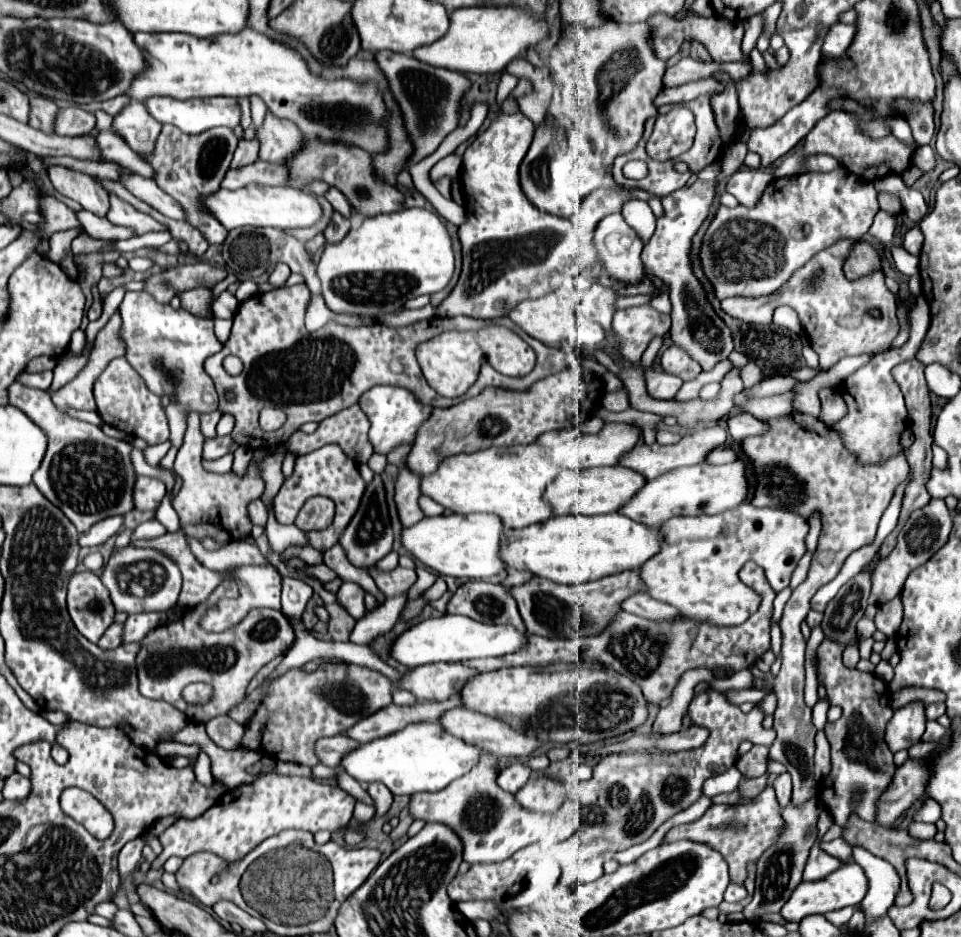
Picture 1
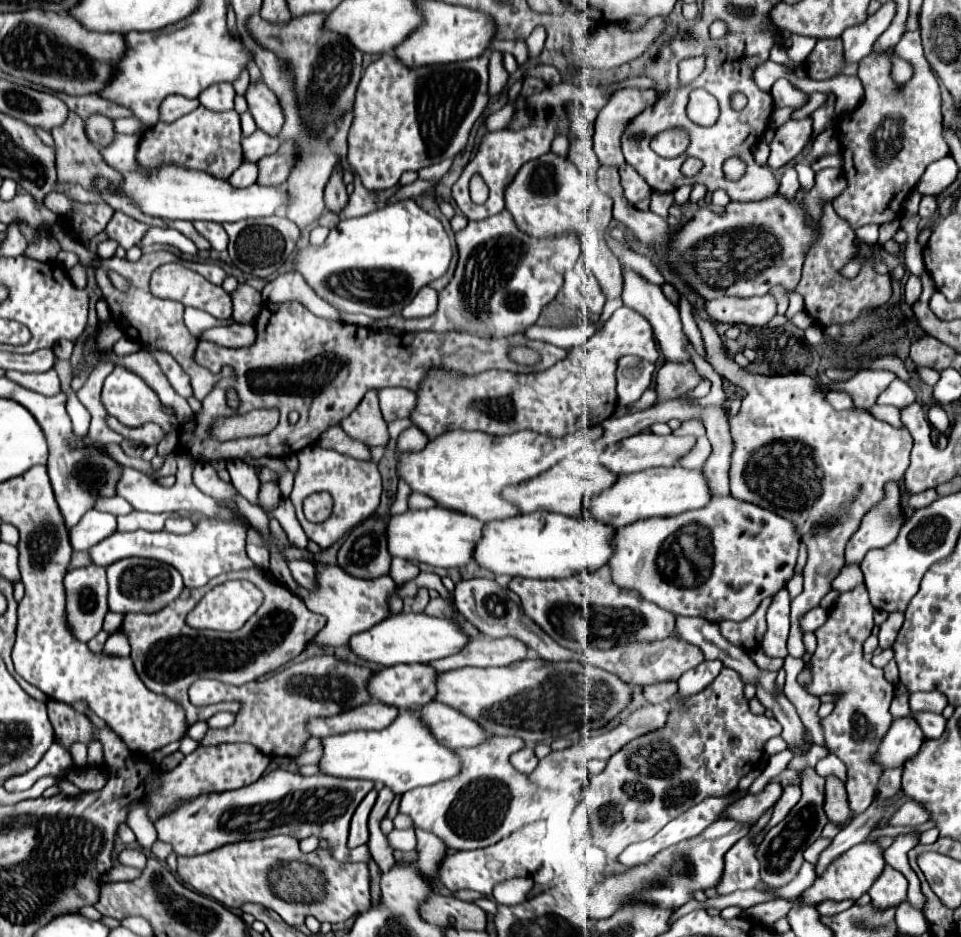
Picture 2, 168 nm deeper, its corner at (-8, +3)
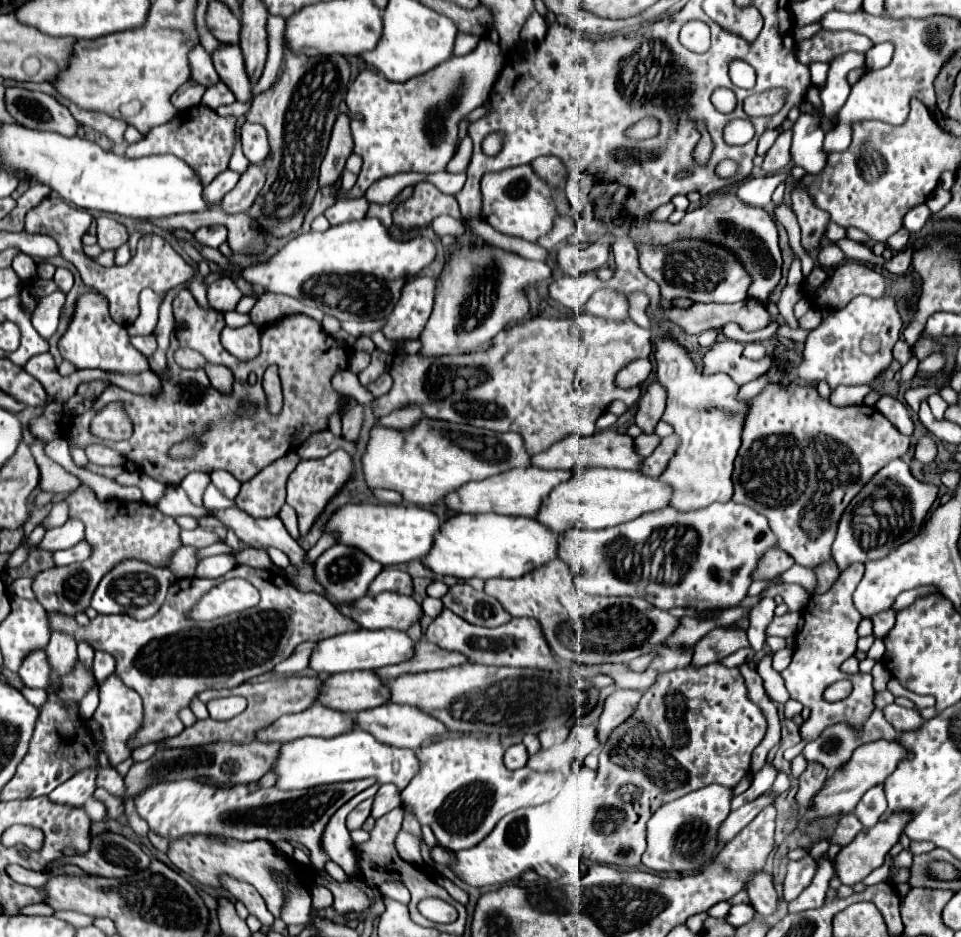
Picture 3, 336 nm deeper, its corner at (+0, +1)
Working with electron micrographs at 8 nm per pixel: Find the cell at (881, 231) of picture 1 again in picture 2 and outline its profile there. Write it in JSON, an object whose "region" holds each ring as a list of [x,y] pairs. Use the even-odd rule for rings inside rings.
{"region":[[[876,224],[858,228],[858,230],[856,230],[856,232],[858,232],[858,240],[864,242],[864,244],[872,244],[872,246],[874,246],[876,240],[878,240],[878,228],[880,228],[880,226],[876,226]]]}

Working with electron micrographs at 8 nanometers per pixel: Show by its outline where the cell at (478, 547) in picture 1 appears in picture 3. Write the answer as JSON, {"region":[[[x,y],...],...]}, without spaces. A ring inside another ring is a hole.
{"region":[[[344,504],[326,522],[324,534],[332,534],[336,544],[358,548],[382,566],[420,560],[428,554],[442,520],[426,508],[410,504]]]}

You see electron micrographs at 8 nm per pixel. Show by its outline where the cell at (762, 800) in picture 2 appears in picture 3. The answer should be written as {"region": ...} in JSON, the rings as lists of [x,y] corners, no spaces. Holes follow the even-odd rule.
{"region":[[[766,762],[764,768],[754,774],[750,788],[748,788],[746,792],[742,792],[740,796],[734,796],[734,798],[732,798],[732,808],[740,808],[740,806],[746,804],[748,800],[754,800],[758,794],[770,790],[770,788],[772,788],[772,782],[774,782],[774,778],[776,778],[776,774],[778,774],[778,770],[776,770],[770,762]]]}

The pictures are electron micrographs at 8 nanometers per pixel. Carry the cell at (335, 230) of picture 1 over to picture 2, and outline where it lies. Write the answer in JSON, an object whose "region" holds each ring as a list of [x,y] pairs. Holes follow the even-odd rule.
{"region":[[[336,170],[324,190],[324,200],[326,200],[326,208],[334,214],[340,214],[346,204],[348,204],[348,194],[346,194],[346,186],[342,184],[342,172]]]}

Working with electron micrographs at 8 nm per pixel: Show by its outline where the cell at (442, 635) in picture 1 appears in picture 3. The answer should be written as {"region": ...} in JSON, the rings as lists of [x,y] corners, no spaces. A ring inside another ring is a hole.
{"region":[[[358,630],[358,632],[344,632],[316,642],[316,648],[310,654],[308,668],[322,674],[336,674],[348,670],[376,670],[388,664],[398,664],[410,658],[414,652],[414,642],[408,638],[406,632],[400,630]]]}

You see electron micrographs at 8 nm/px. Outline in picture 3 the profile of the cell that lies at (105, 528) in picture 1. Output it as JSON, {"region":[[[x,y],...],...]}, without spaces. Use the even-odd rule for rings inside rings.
{"region":[[[68,520],[64,526],[46,530],[46,534],[44,534],[44,538],[40,540],[38,548],[54,552],[54,550],[70,548],[70,546],[78,544],[80,540],[82,540],[82,522],[78,522],[78,520]]]}

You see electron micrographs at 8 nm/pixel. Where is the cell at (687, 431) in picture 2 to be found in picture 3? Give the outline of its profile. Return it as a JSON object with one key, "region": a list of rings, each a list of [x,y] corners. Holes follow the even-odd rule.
{"region":[[[640,434],[634,438],[634,452],[640,454],[640,456],[648,456],[654,446],[658,446],[658,436],[652,434],[652,436],[646,436],[646,434]]]}

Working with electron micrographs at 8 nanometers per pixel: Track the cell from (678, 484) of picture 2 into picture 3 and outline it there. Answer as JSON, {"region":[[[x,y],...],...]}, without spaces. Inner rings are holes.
{"region":[[[586,468],[572,470],[574,476],[560,482],[548,496],[536,514],[540,524],[546,524],[554,532],[562,532],[574,526],[600,530],[618,526],[622,522],[634,520],[650,510],[660,510],[670,502],[670,486],[662,486],[656,478],[646,478],[644,474],[630,470],[610,470],[610,468]]]}

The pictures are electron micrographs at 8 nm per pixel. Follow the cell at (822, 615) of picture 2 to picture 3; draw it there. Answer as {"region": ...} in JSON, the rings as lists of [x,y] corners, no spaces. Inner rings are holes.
{"region":[[[788,612],[784,616],[772,618],[772,622],[766,628],[766,636],[782,636],[790,638],[798,632],[798,626],[802,626],[802,614],[800,612]]]}

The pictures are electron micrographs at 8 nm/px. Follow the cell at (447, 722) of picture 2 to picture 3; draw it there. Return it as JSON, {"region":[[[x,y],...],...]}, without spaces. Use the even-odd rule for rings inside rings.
{"region":[[[384,704],[384,706],[376,706],[374,710],[360,710],[356,714],[352,714],[354,718],[354,728],[366,730],[368,734],[372,734],[374,738],[378,738],[378,742],[384,742],[388,746],[398,746],[398,748],[420,748],[422,744],[434,740],[436,736],[448,732],[446,726],[442,726],[442,722],[438,722],[436,718],[430,718],[430,714],[412,708],[412,706],[404,706],[404,704]]]}

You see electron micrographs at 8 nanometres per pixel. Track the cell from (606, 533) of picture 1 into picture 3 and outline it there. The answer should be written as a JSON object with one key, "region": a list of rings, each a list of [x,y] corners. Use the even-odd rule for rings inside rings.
{"region":[[[456,514],[438,530],[430,552],[422,564],[438,576],[454,578],[518,578],[534,566],[556,558],[558,534],[548,530],[534,518],[502,516],[502,514]]]}

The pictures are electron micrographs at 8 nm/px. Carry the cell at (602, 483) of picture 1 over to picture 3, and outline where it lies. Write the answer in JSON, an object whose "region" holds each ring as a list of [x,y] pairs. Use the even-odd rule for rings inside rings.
{"region":[[[534,466],[528,468],[514,468],[504,474],[496,474],[492,478],[484,478],[478,482],[466,482],[458,490],[446,494],[438,504],[446,506],[454,512],[466,512],[466,514],[480,514],[480,512],[496,512],[496,514],[508,514],[508,516],[536,516],[540,510],[546,494],[550,490],[572,478],[572,472],[568,470],[540,470]]]}

